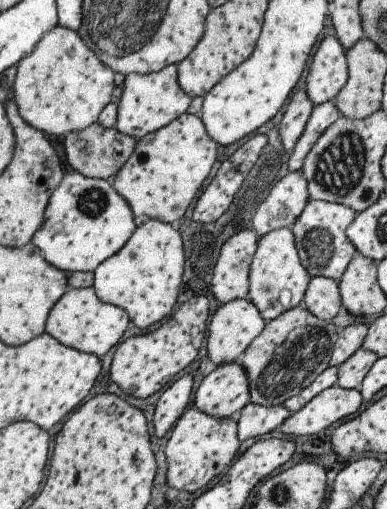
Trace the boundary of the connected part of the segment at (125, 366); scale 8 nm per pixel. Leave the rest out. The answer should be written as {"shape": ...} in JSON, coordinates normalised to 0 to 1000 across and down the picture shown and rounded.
{"shape":[[[527,582],[496,583],[473,595],[424,637],[395,652],[341,660],[305,684],[289,703],[284,739],[326,774],[351,782],[382,782],[439,754],[481,719],[506,703],[537,648],[543,597]]]}

